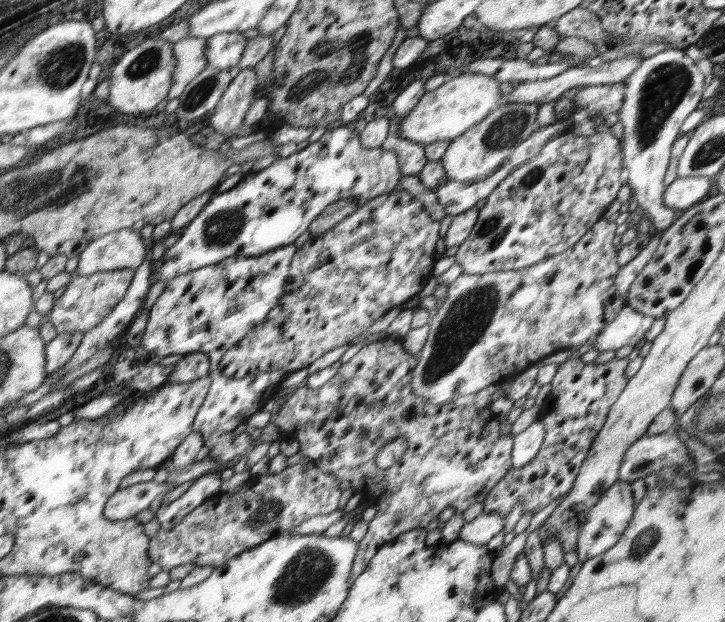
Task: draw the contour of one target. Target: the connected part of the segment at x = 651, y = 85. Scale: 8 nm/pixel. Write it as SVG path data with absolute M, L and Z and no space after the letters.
M667 49L640 62L640 66L624 80L624 100L617 110L623 124L622 148L625 150L627 184L634 190L638 202L651 220L652 230L665 231L676 220L676 209L663 203L663 178L672 153L674 142L682 135L680 126L696 110L702 98L705 77L697 62L682 49Z

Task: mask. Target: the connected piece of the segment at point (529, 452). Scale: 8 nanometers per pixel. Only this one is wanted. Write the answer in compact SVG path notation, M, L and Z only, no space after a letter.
M538 420L514 436L514 448L512 448L512 466L514 468L529 464L538 454L545 435L544 425L541 420Z

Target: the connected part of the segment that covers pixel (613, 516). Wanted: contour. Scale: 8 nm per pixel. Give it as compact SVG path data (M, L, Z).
M616 482L586 515L575 550L578 553L578 562L584 563L610 550L626 530L630 516L632 506L626 506L626 500L618 500Z

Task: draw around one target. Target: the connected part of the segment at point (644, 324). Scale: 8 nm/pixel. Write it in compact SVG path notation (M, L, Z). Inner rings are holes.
M626 305L626 308L618 312L616 318L602 330L589 348L606 352L616 351L626 344L635 346L642 338L645 338L644 334L648 332L654 320L655 317L637 312Z

